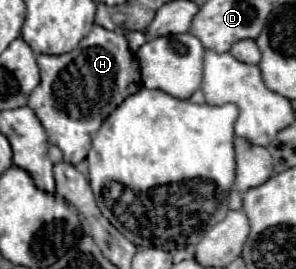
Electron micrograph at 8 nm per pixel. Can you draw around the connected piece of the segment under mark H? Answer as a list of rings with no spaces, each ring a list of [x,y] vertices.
[[[94,25],[80,45],[64,55],[38,55],[40,85],[28,99],[28,107],[36,113],[48,133],[50,143],[58,145],[64,161],[78,165],[86,159],[92,137],[102,121],[130,95],[142,87],[136,55],[128,49],[122,31],[108,31]]]

